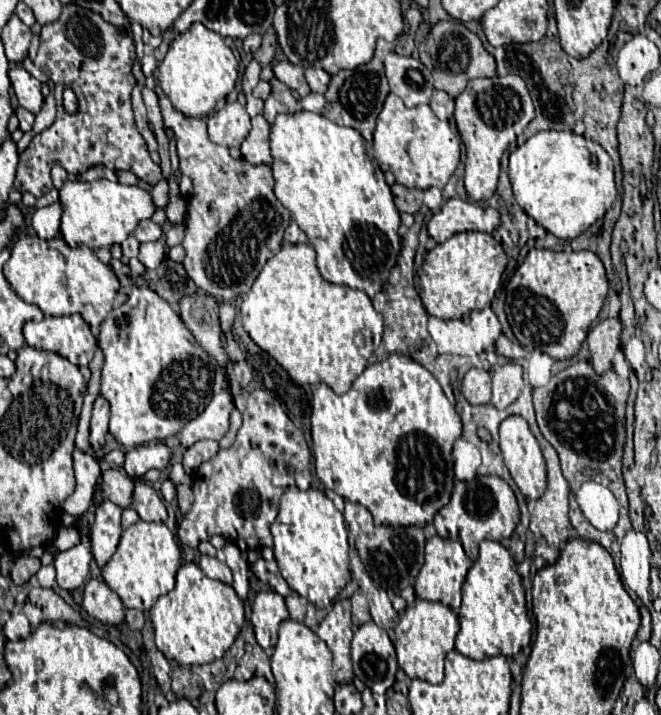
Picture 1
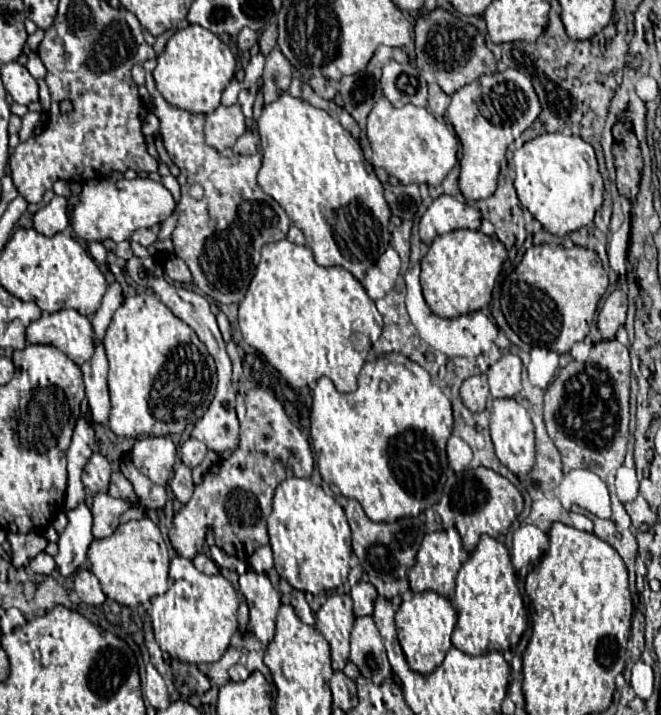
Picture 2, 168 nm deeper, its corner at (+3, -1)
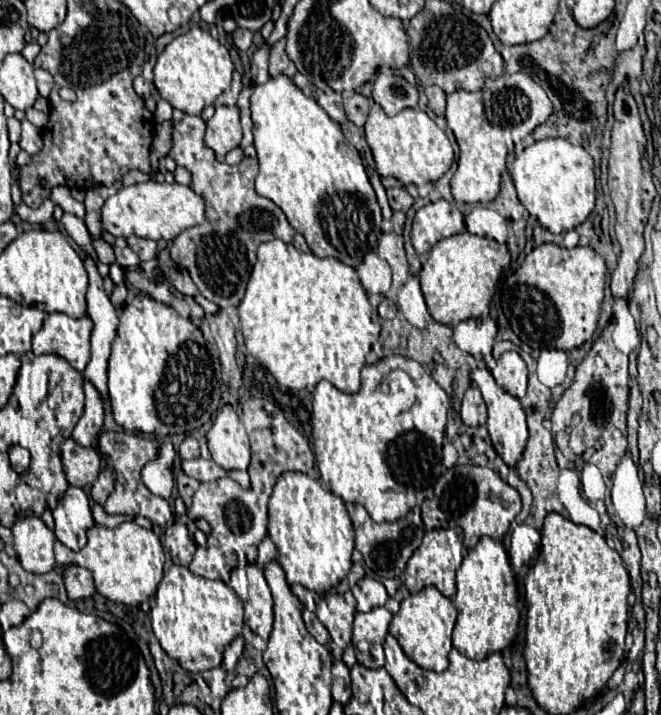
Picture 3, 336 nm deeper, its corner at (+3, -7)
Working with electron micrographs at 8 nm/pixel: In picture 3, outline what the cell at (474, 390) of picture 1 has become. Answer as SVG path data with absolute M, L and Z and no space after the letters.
M470 386L462 398L462 408L460 408L462 422L466 426L484 426L486 424L486 404L482 400L482 394L478 392L476 386Z

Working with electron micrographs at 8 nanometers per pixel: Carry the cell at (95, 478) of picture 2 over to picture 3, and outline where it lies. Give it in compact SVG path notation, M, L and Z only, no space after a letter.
M72 438L62 444L62 468L70 484L78 488L92 486L100 472L100 456L94 448L78 446Z

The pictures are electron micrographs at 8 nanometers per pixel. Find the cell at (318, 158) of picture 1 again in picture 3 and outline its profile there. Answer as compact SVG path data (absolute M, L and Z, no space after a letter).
M284 74L268 78L268 82L252 88L250 110L254 122L254 148L260 164L256 192L282 208L292 228L306 238L310 250L320 258L334 256L340 262L354 266L366 252L376 250L382 224L380 206L362 166L362 158L358 150L344 138L340 124L332 122L322 106L312 96L304 96L292 78Z

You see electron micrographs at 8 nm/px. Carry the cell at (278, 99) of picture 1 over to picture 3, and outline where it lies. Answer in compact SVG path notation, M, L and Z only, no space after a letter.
M280 38L270 52L270 76L278 76L278 74L286 74L286 76L294 76L296 74L296 66L294 62L286 56L286 38Z

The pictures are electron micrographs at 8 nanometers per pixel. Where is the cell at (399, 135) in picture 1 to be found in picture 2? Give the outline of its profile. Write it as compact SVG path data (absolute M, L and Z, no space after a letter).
M384 96L368 116L368 140L372 144L372 164L384 168L402 184L440 186L458 162L458 138L444 122L438 122L426 108L414 104L394 108Z

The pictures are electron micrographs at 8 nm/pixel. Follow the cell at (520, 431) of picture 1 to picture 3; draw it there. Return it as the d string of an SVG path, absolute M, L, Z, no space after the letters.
M474 368L470 372L472 382L480 388L482 398L488 406L488 432L492 438L492 444L496 448L496 452L502 456L502 460L508 466L514 466L516 460L522 456L522 448L526 448L526 440L528 440L528 428L526 428L526 414L518 402L518 398L514 398L512 394L508 394L502 386L496 384L496 380L492 378L490 370L486 368Z

